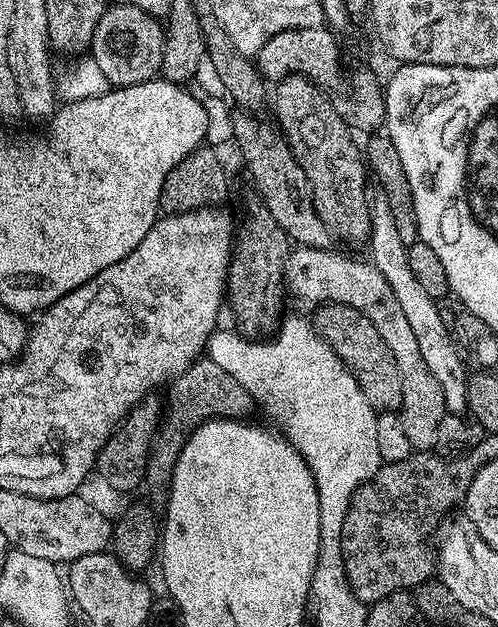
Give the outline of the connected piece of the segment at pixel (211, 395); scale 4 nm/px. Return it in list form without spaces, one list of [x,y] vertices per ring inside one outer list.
[[[199,358],[177,374],[167,390],[168,398],[164,400],[162,419],[152,440],[144,479],[144,490],[147,490],[150,498],[149,505],[156,510],[167,506],[174,464],[177,463],[189,435],[211,418],[241,419],[248,415],[246,413],[254,405],[252,395],[243,388],[241,382],[209,358]]]

